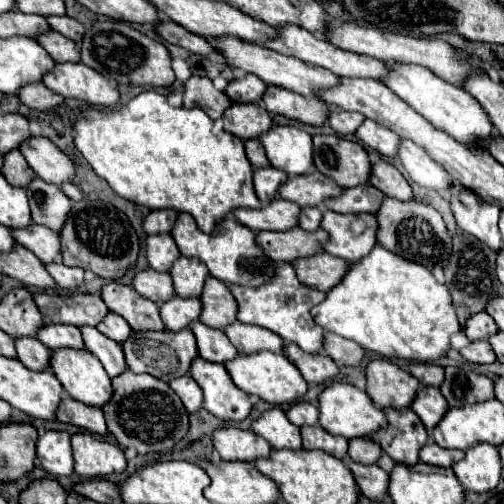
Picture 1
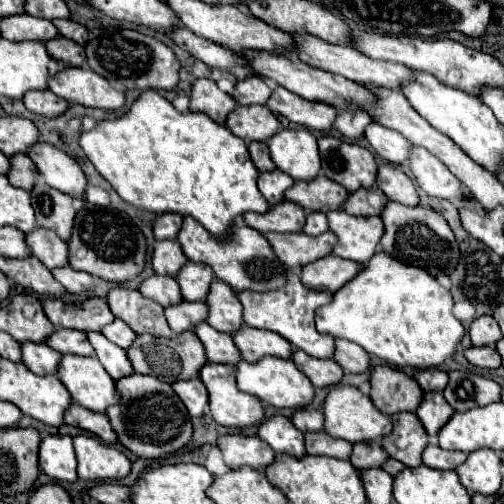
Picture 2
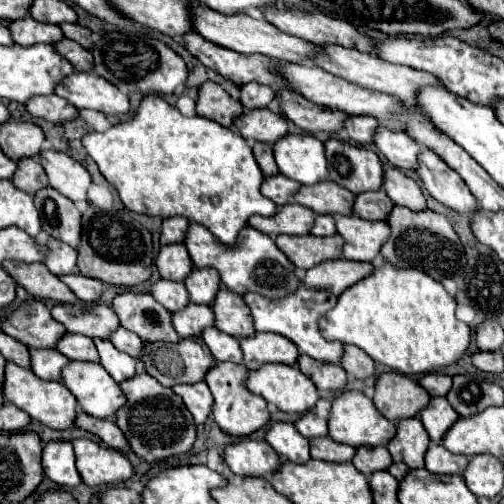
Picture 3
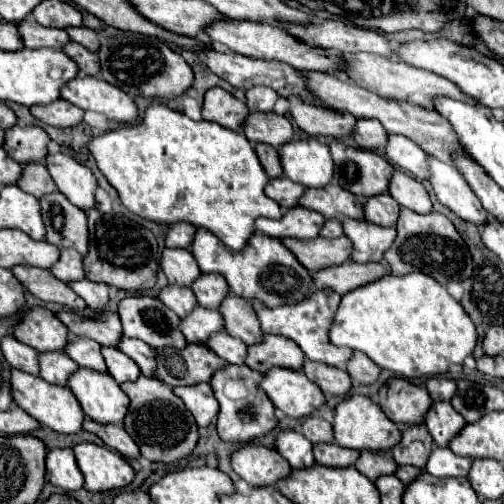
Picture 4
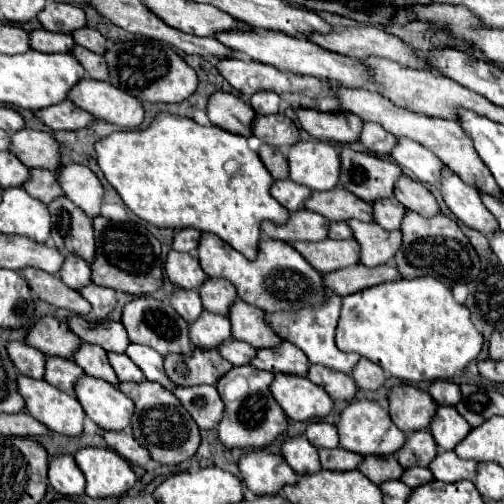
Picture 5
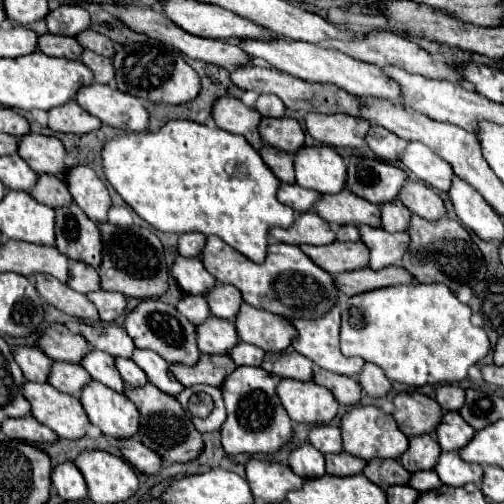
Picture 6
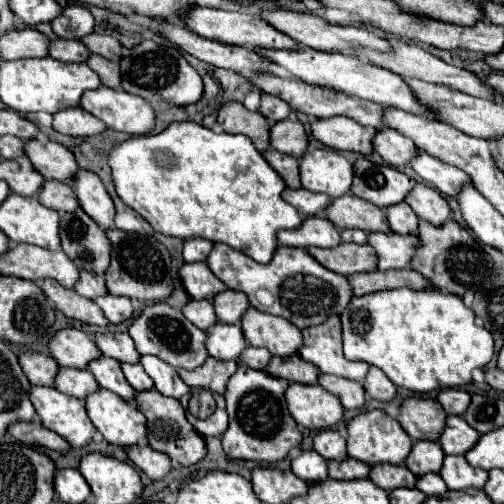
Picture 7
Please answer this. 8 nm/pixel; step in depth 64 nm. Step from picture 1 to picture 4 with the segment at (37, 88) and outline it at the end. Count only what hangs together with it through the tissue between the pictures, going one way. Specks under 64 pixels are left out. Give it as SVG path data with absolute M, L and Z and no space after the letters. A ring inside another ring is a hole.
M54 100L52 104L36 104L36 108L30 108L32 116L44 124L56 126L56 128L70 128L82 122L84 112L76 108L74 104L66 100Z

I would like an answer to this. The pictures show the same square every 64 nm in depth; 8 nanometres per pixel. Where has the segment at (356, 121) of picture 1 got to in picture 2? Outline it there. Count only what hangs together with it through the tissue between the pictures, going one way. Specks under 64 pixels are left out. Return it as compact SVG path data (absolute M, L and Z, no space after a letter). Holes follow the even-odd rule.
M354 110L354 112L340 112L334 120L334 128L338 132L342 132L342 136L346 138L362 138L364 136L364 128L372 122L372 118L362 112L362 110Z

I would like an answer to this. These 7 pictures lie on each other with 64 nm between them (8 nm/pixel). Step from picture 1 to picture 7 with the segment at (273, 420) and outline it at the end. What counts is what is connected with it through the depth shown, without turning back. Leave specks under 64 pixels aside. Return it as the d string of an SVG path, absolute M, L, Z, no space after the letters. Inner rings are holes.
M302 450L296 458L292 458L292 472L310 484L328 478L326 460L316 450Z

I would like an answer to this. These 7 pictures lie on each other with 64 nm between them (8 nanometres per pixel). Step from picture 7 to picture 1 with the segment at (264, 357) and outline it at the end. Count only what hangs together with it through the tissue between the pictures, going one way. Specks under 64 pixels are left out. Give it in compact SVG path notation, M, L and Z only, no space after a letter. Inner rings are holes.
M194 320L194 324L190 324L190 330L196 336L198 354L204 360L208 360L208 362L228 362L238 354L238 350L232 346L232 342L226 338L226 334L222 330L210 328L210 326L202 324L200 320Z

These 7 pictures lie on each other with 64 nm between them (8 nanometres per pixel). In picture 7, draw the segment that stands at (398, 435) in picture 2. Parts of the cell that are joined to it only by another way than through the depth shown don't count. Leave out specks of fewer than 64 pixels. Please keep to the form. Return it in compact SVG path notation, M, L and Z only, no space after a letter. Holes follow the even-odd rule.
M420 440L420 442L414 442L412 452L404 460L404 466L416 476L422 476L428 472L440 472L442 460L444 460L444 450L440 448L438 442Z

